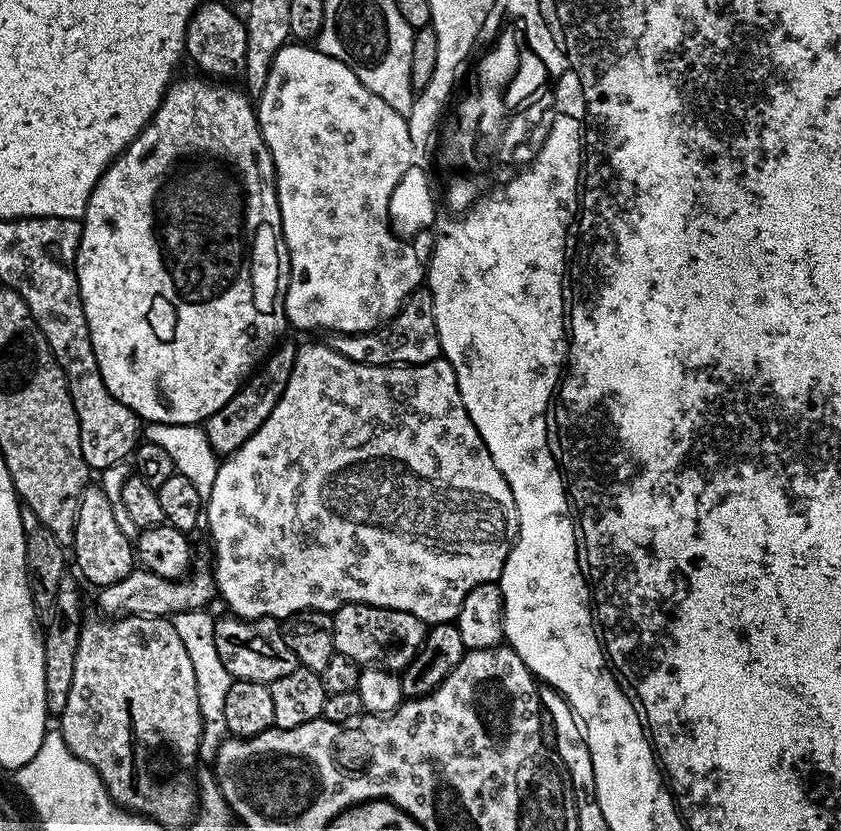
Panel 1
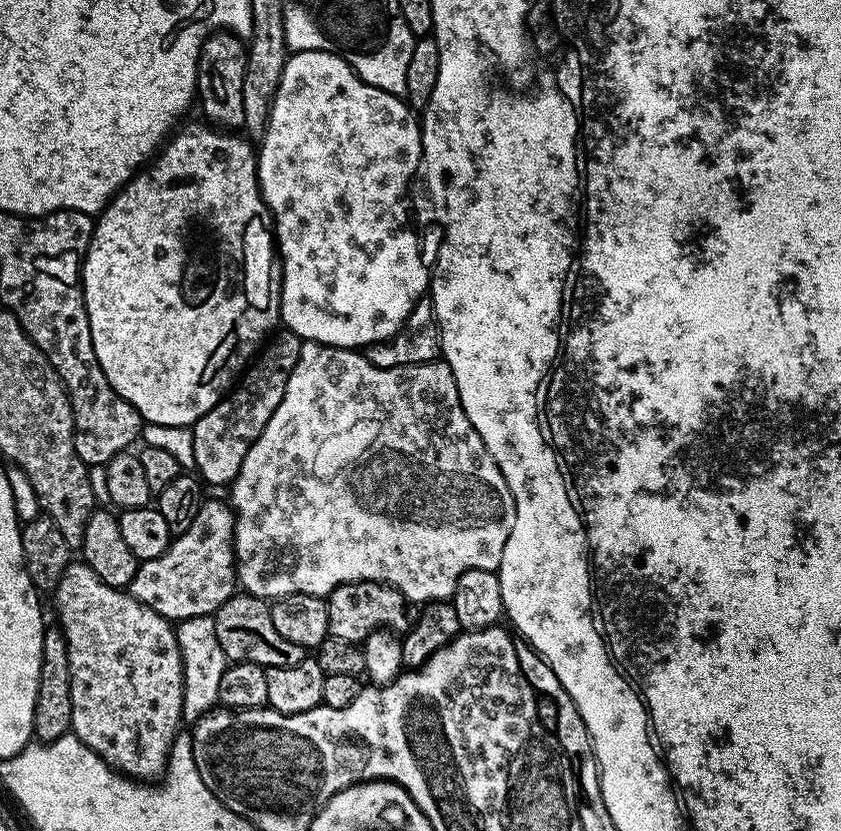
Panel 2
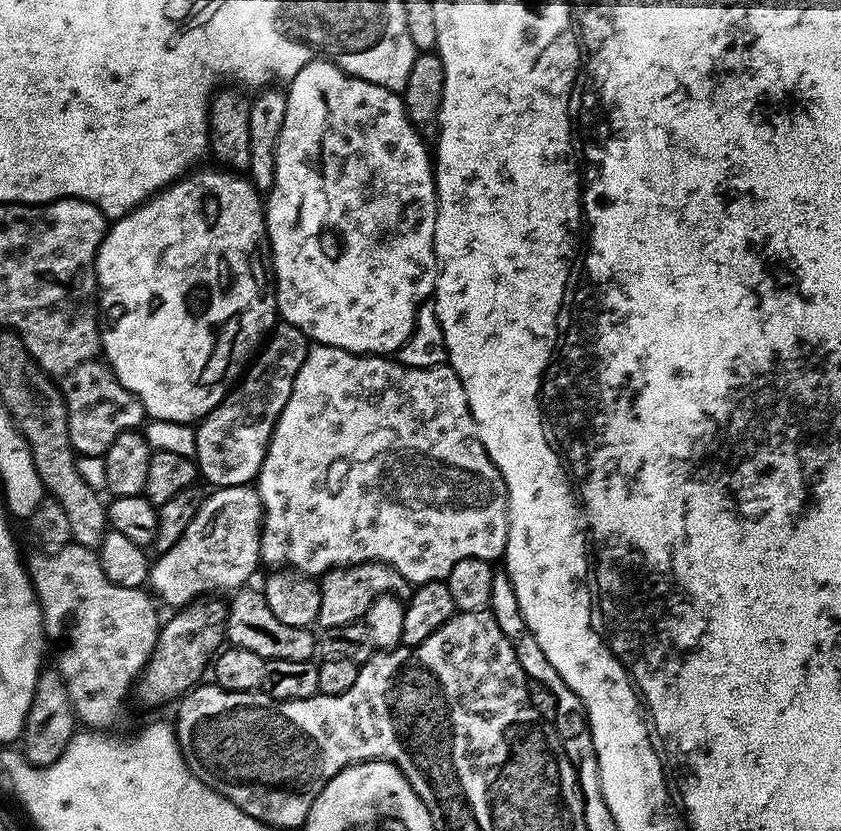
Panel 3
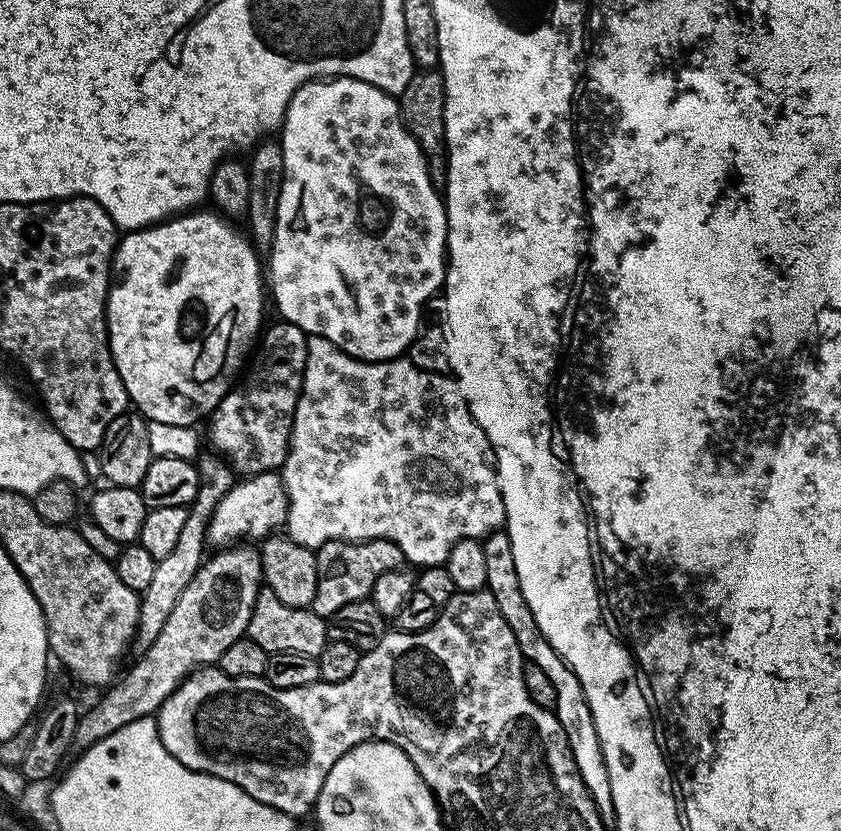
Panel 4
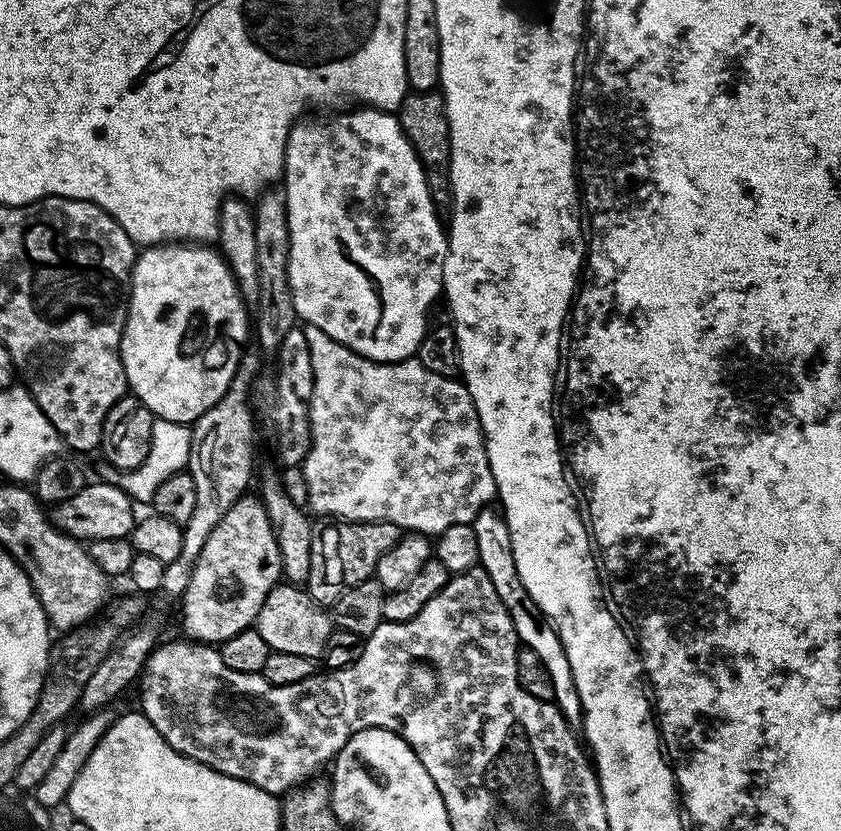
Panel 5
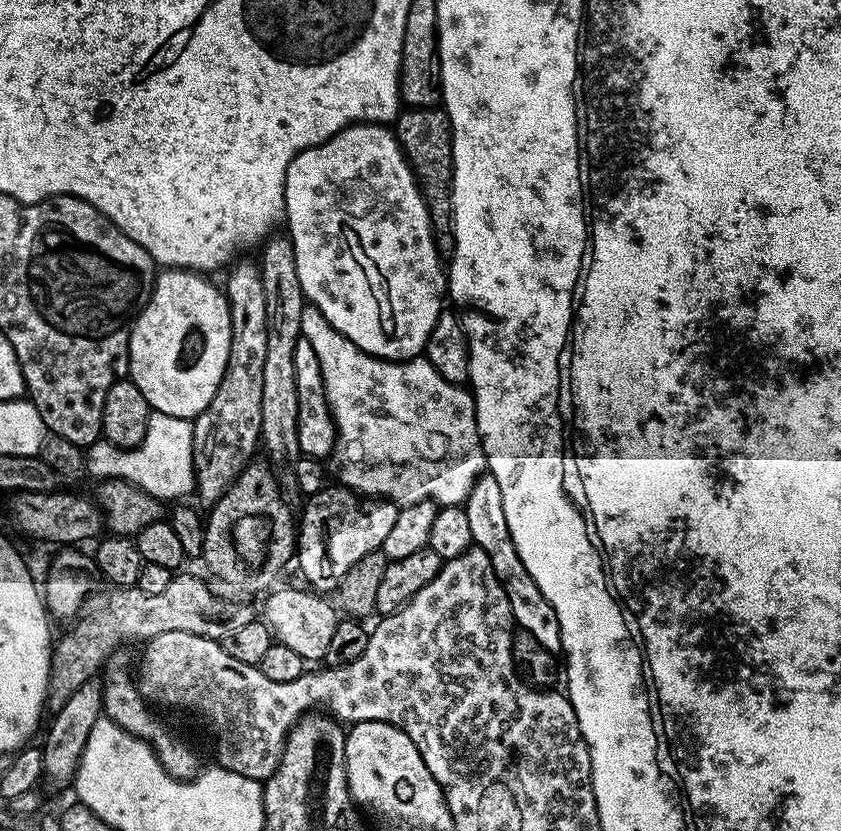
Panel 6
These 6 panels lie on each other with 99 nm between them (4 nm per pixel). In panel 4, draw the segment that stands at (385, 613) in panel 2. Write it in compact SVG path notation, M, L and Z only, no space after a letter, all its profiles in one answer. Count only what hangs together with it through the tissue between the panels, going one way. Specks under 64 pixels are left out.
M331 540L315 549L318 562L318 590L314 594L312 611L325 618L332 618L348 603L371 597L374 582L387 572L405 567L402 550L389 540Z

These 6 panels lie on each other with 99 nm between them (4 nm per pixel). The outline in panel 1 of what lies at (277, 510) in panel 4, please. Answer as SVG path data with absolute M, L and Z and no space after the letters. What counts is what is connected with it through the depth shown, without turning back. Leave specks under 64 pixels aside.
M197 559L193 568L189 571L188 575L182 580L170 580L164 578L158 578L153 572L146 571L141 568L135 568L130 575L127 575L122 582L115 583L114 586L108 586L101 589L98 593L98 604L106 616L162 616L169 617L175 615L178 612L188 610L201 610L210 606L210 602L217 595L215 575L211 570L209 561L208 564L204 560Z

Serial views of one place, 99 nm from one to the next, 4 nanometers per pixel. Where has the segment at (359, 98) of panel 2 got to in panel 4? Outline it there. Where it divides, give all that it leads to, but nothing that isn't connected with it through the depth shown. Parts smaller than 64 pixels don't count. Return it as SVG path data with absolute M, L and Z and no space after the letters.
M337 76L335 78L321 78L318 80L310 80L307 84L303 84L294 95L290 98L288 109L284 111L282 117L282 131L278 137L278 143L282 154L284 155L284 181L280 184L280 197L278 198L278 206L276 207L276 229L272 232L272 243L270 251L272 257L266 260L266 284L270 289L270 300L276 303L276 308L281 312L283 319L287 323L298 326L302 331L308 333L309 337L321 336L330 341L335 348L341 348L348 356L355 356L357 360L371 360L379 362L381 360L395 360L403 357L405 353L411 349L412 344L416 340L418 333L421 331L420 315L424 312L424 303L431 298L432 295L439 293L444 287L444 274L446 271L446 249L448 246L448 214L446 211L445 201L438 193L437 185L432 183L430 174L428 173L428 162L424 152L418 146L418 142L406 130L404 120L400 116L400 102L393 93L378 90L372 84L367 84L361 80L355 80L353 76Z

